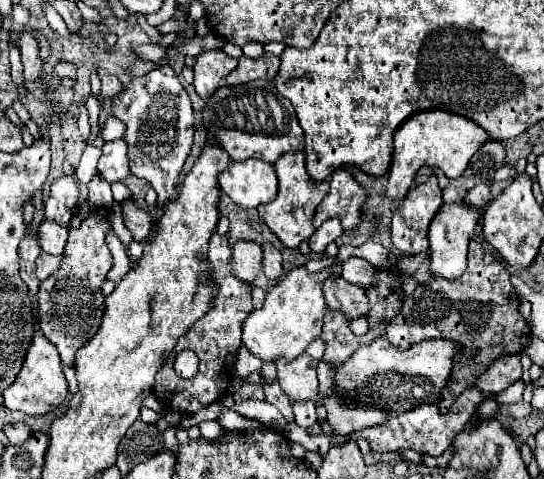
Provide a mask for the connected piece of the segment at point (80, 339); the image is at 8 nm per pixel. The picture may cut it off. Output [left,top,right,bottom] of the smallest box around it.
[39,208,113,364]

